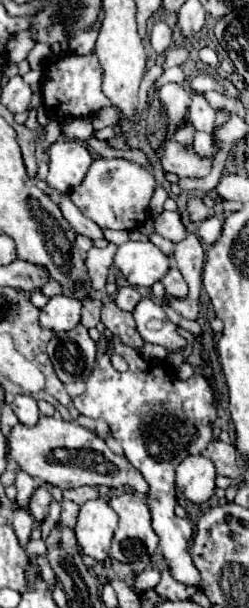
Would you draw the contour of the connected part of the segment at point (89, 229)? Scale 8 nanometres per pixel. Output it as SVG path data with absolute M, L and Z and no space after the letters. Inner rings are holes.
M59 195L59 207L63 217L69 221L69 225L75 229L75 233L85 235L89 239L103 239L103 229L99 225L95 225L95 221L91 221L89 217L85 217L67 195Z

